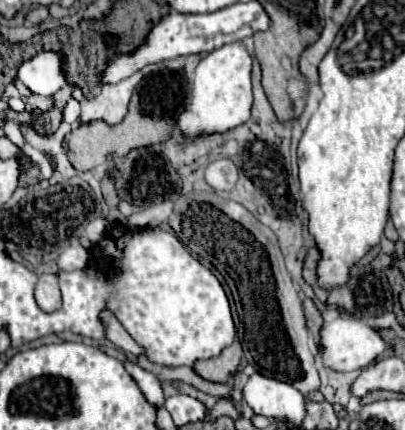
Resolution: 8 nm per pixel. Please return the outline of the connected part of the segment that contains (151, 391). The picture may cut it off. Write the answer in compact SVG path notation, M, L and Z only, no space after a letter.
M125 362L125 370L129 372L129 376L137 382L139 390L143 392L143 396L147 398L149 404L153 404L155 408L163 406L163 390L161 390L161 382L147 370L139 368L133 362Z

